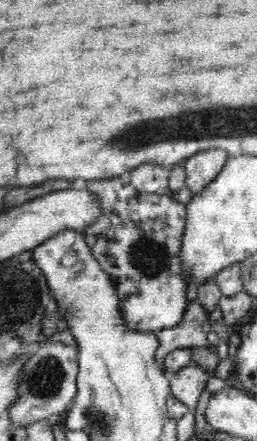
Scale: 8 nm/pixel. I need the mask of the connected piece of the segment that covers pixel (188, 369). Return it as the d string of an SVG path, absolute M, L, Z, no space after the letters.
M190 362L180 372L170 376L170 392L188 406L188 410L196 412L196 404L200 400L200 394L206 388L206 382L214 378L216 374L212 370L200 368L196 362Z

